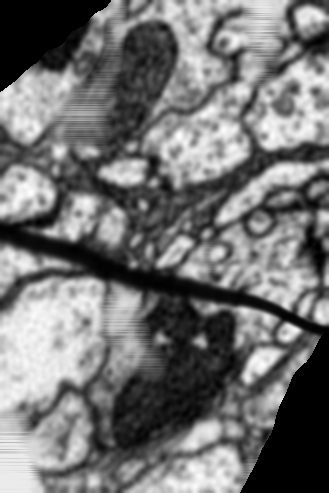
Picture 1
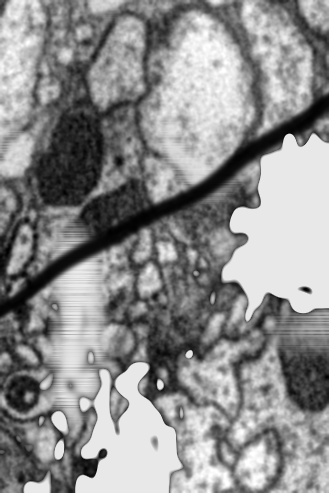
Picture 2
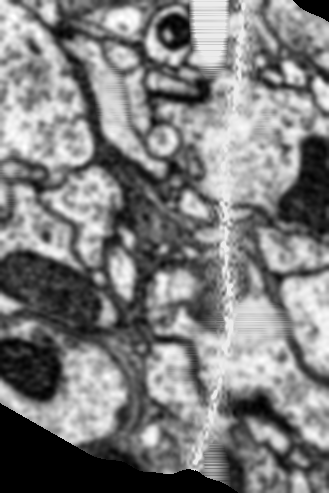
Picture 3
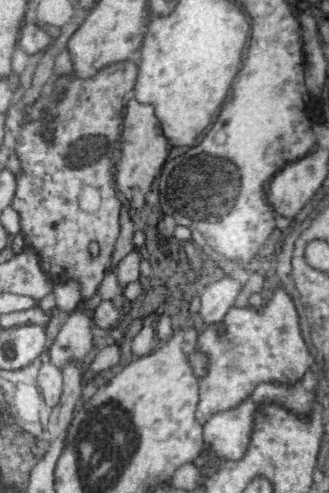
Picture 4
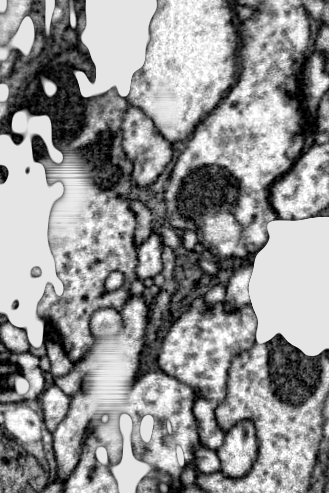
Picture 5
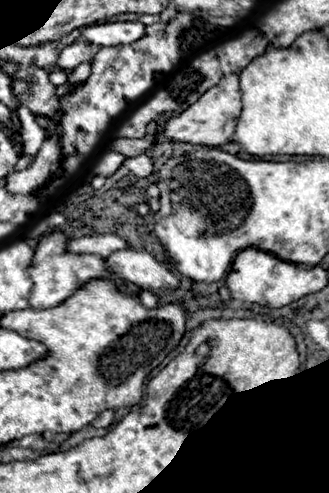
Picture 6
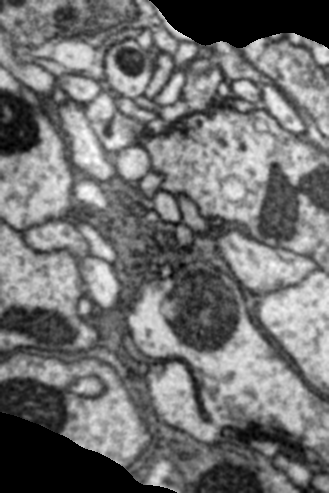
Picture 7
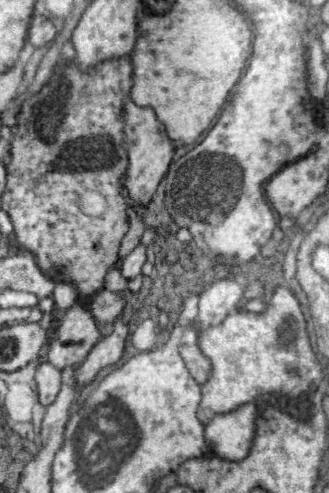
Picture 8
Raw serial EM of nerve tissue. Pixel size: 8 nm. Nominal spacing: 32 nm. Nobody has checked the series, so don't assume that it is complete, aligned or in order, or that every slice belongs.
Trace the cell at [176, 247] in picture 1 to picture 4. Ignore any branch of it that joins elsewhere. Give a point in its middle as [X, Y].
[128, 271]

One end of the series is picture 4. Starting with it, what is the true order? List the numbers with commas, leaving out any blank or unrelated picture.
4, 8, 7, 6, 2, 3, 5, 1

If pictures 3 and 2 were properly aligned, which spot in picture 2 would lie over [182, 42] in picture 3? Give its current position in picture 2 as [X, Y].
[25, 381]

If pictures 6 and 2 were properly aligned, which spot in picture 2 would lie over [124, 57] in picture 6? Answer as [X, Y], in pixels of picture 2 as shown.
[43, 258]

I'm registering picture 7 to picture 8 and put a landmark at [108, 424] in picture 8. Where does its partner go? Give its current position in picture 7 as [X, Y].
[17, 129]

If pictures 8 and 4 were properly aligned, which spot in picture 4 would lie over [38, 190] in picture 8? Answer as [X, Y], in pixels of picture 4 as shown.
[44, 191]

